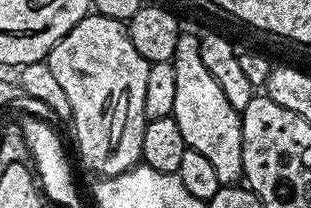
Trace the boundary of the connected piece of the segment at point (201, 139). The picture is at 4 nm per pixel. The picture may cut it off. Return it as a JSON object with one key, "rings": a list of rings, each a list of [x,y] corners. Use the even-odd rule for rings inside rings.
{"rings":[[[182,31],[175,42],[175,54],[171,61],[175,70],[175,106],[172,118],[179,122],[179,131],[185,139],[185,147],[193,148],[207,162],[211,162],[215,174],[219,174],[219,182],[223,186],[233,186],[243,176],[243,154],[241,153],[241,114],[227,102],[223,89],[215,78],[203,66],[203,58],[199,58],[201,41],[198,33]]]}

